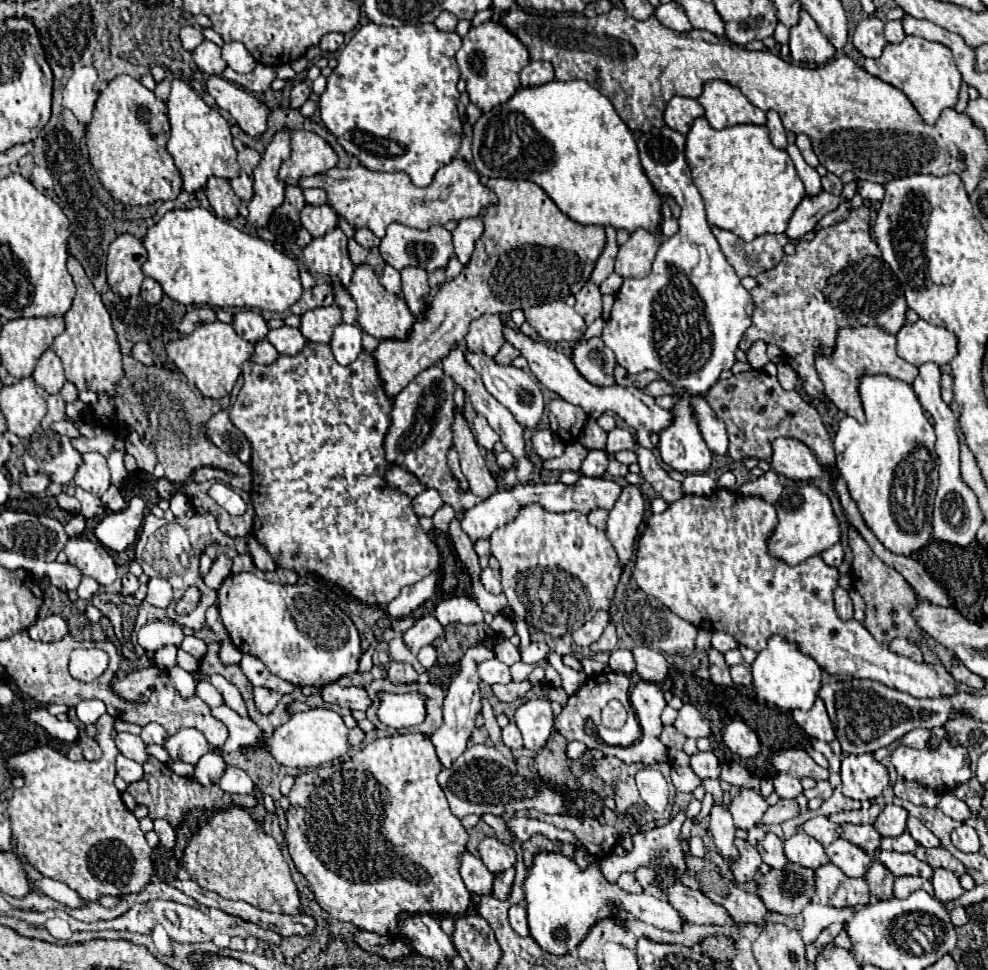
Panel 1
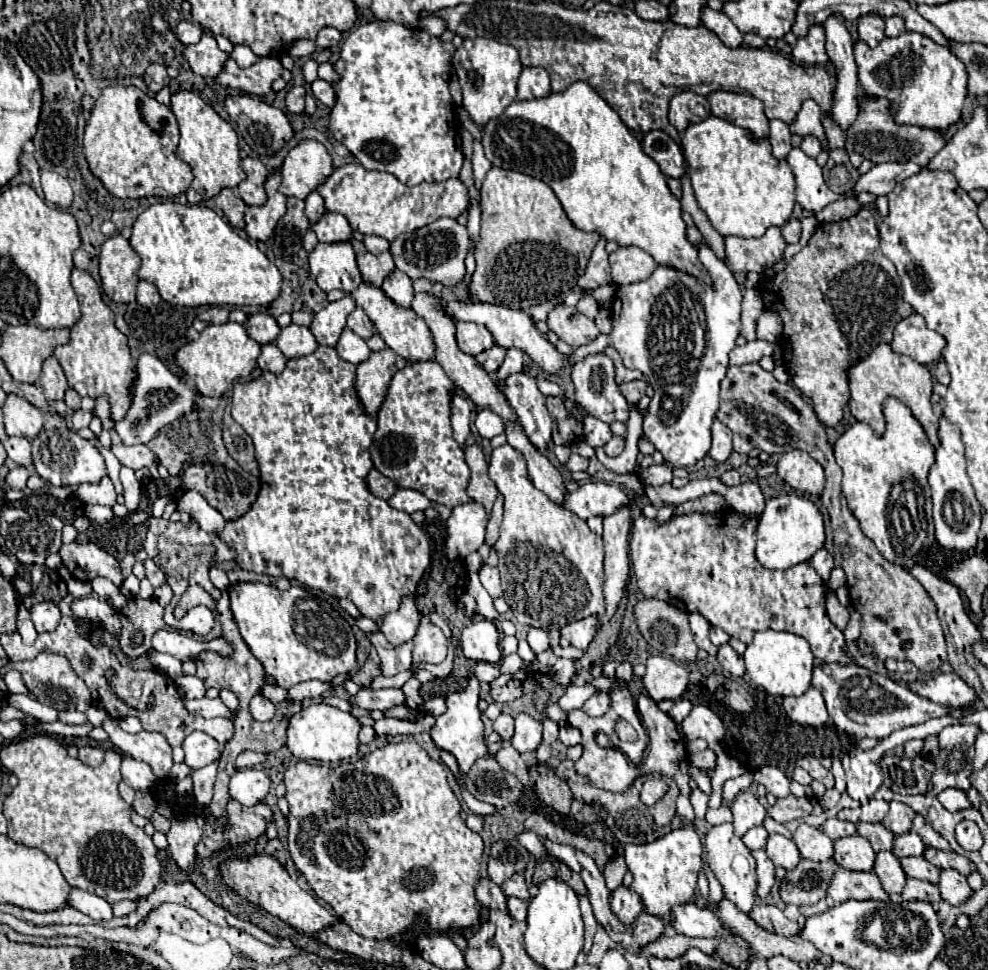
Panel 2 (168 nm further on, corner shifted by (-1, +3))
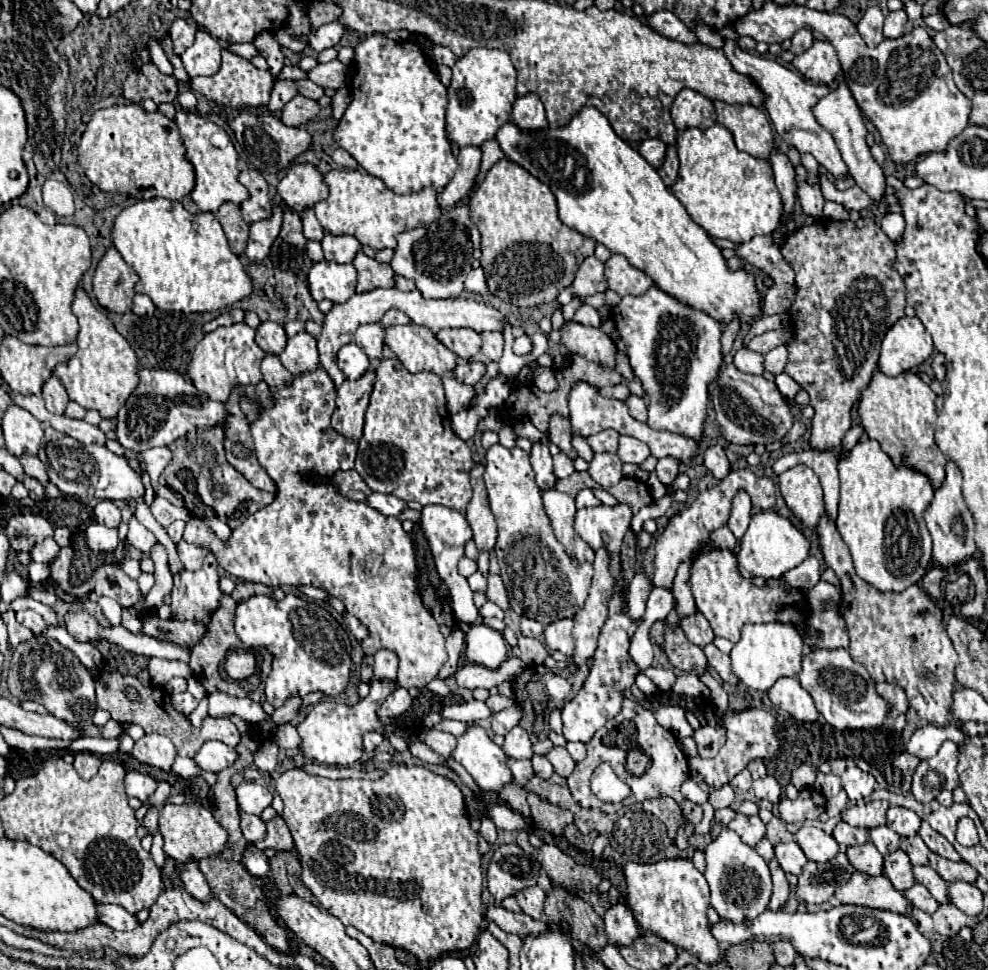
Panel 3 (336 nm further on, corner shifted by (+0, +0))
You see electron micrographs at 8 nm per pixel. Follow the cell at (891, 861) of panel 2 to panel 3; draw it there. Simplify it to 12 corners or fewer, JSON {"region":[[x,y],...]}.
{"region":[[903,850],[885,856],[885,876],[901,892],[915,884]]}

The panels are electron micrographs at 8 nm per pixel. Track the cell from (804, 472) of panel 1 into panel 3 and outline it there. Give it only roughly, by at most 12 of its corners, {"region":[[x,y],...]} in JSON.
{"region":[[799,464],[779,474],[781,496],[803,528],[825,514],[817,474]]}

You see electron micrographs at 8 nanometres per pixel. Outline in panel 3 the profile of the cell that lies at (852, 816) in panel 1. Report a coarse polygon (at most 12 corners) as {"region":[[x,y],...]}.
{"region":[[885,800],[855,805],[842,820],[872,829],[886,824],[889,803]]}

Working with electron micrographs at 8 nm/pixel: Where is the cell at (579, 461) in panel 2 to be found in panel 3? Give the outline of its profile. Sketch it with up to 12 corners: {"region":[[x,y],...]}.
{"region":[[565,454],[553,456],[553,474],[567,478],[573,474],[573,460]]}

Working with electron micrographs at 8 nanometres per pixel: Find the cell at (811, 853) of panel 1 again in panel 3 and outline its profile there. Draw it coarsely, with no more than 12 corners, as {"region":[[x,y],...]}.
{"region":[[803,826],[795,840],[813,862],[839,852],[837,840],[821,828]]}

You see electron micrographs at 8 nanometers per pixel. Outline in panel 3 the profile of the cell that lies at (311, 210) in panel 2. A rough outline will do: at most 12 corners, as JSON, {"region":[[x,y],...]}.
{"region":[[311,208],[303,218],[303,234],[307,240],[321,242],[321,224]]}

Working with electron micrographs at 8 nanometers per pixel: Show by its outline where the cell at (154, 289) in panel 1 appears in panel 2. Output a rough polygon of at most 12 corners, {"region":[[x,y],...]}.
{"region":[[138,283],[138,303],[144,307],[162,301],[156,285]]}

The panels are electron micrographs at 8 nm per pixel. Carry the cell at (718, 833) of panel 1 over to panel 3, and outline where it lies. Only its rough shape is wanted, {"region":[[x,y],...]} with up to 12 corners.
{"region":[[723,828],[705,848],[711,906],[751,922],[771,898],[767,862]]}

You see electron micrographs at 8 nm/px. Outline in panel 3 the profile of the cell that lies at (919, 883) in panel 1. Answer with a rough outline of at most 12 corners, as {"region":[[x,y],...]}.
{"region":[[913,884],[905,896],[927,914],[939,908],[923,884]]}

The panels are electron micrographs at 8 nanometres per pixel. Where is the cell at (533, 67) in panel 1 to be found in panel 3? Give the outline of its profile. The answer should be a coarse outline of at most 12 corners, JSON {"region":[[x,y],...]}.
{"region":[[535,94],[515,100],[511,120],[521,132],[547,126]]}

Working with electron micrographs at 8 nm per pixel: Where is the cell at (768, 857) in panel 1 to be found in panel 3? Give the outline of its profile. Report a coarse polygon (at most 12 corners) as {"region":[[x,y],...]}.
{"region":[[797,842],[777,844],[781,868],[799,876],[807,856]]}

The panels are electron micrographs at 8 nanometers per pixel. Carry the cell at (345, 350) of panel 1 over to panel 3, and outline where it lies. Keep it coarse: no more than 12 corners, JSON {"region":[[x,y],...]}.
{"region":[[357,344],[337,352],[337,366],[347,380],[357,380],[371,362]]}

